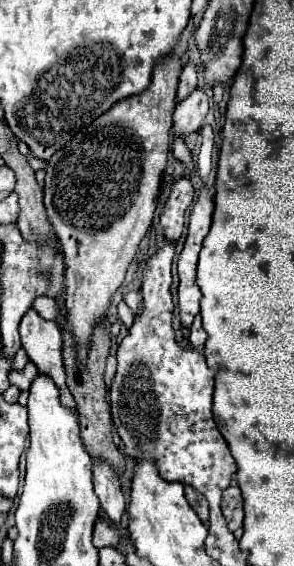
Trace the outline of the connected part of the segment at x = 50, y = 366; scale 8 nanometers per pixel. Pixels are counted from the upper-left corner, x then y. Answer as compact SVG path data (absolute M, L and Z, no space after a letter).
M34 309L26 311L20 321L22 349L40 373L50 375L62 391L62 403L76 411L76 403L66 387L66 375L62 365L62 335L54 321L42 319Z

